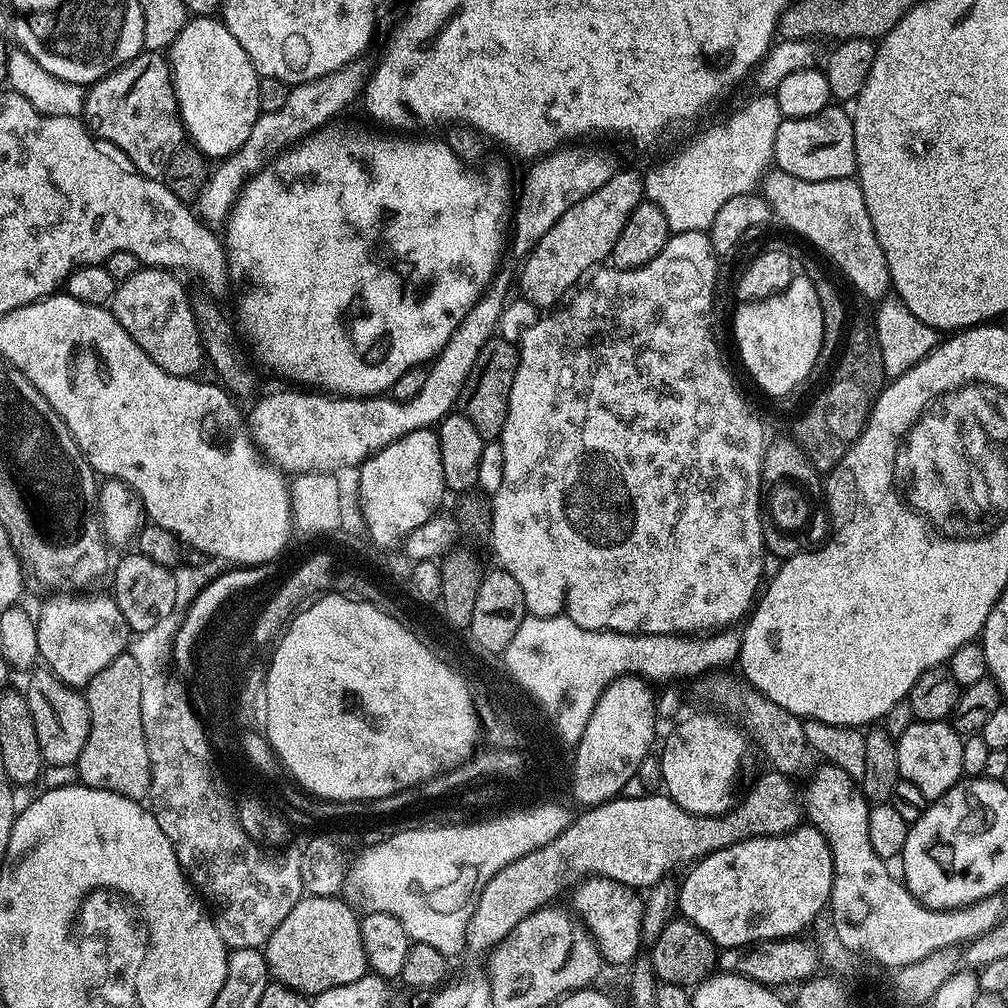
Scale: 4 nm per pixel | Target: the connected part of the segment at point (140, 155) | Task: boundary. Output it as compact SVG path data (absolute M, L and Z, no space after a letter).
M145 50L123 68L117 68L91 85L84 98L82 119L93 136L118 146L118 150L122 150L126 158L130 158L130 162L143 176L163 177L170 158L186 140L184 124L180 121L176 91L172 85L172 70L169 61L158 52Z

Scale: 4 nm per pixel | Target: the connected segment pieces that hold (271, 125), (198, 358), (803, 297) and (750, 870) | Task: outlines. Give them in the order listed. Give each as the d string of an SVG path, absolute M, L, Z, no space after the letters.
M360 58L351 60L348 64L338 70L334 70L330 74L326 74L322 78L289 87L286 102L280 109L274 110L273 112L261 112L260 116L254 122L254 130L250 130L250 138L246 138L246 142L242 142L240 149L232 153L231 156L221 159L219 163L217 163L220 164L217 168L215 165L215 167L211 169L208 185L200 191L200 199L198 201L199 215L203 217L209 225L223 225L225 221L227 221L228 214L248 177L260 171L264 165L271 164L272 161L293 142L299 141L301 138L307 136L309 132L315 132L316 129L327 125L329 122L335 121L332 119L334 119L343 108L350 107L355 100L357 103L357 101L361 99L364 86L368 83L368 77L370 75L369 65L366 66L363 62L364 60Z
M151 266L141 267L130 278L119 281L116 286L116 292L110 301L110 310L118 318L118 322L128 331L130 338L146 350L146 354L162 370L166 370L175 376L195 377L200 368L200 363L205 363L204 346L200 343L200 331L196 325L196 315L192 312L192 301L190 292L180 285L180 280L175 271L167 268L153 268Z
M796 274L781 292L761 300L750 300L739 305L732 320L732 332L736 335L736 348L740 351L742 368L758 374L755 387L771 394L774 390L792 388L792 383L800 380L800 375L810 374L822 344L822 306L818 306L816 289L804 274Z
M797 826L780 836L751 836L709 856L701 856L687 869L688 877L680 888L680 896L678 892L679 915L698 925L721 949L743 949L769 940L792 938L812 912L829 907L833 871L830 846L816 828Z

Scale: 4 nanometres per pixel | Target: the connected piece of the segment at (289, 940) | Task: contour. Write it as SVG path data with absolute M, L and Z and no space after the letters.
M305 895L286 914L286 918L278 922L278 926L270 934L262 951L268 963L271 979L309 998L315 997L318 992L330 990L334 986L358 982L366 974L357 913L351 904L334 897Z

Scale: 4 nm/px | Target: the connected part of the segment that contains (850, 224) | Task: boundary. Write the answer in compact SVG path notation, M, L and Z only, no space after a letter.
M772 170L763 177L762 195L776 205L793 228L799 228L835 256L865 292L875 296L878 302L889 295L892 279L886 266L886 254L882 254L882 246L878 246L874 226L870 226L870 214L866 214L866 198L862 198L855 179L810 182L794 178L794 174Z

